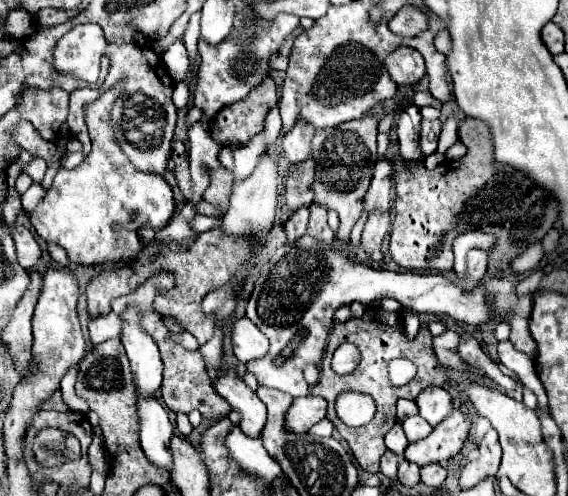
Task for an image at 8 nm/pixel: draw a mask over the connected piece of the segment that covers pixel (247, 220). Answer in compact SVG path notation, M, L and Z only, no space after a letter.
M267 152L259 158L255 170L245 178L245 180L239 180L233 184L233 194L231 194L231 206L229 206L229 212L223 220L215 220L215 218L209 218L209 216L201 216L201 214L195 214L193 220L191 220L191 228L195 230L195 234L201 234L213 226L221 226L227 234L231 236L251 236L259 242L263 242L263 238L267 236L267 232L271 230L273 226L273 218L275 218L275 212L277 212L277 186L279 186L279 180L277 180L277 160L271 158Z

